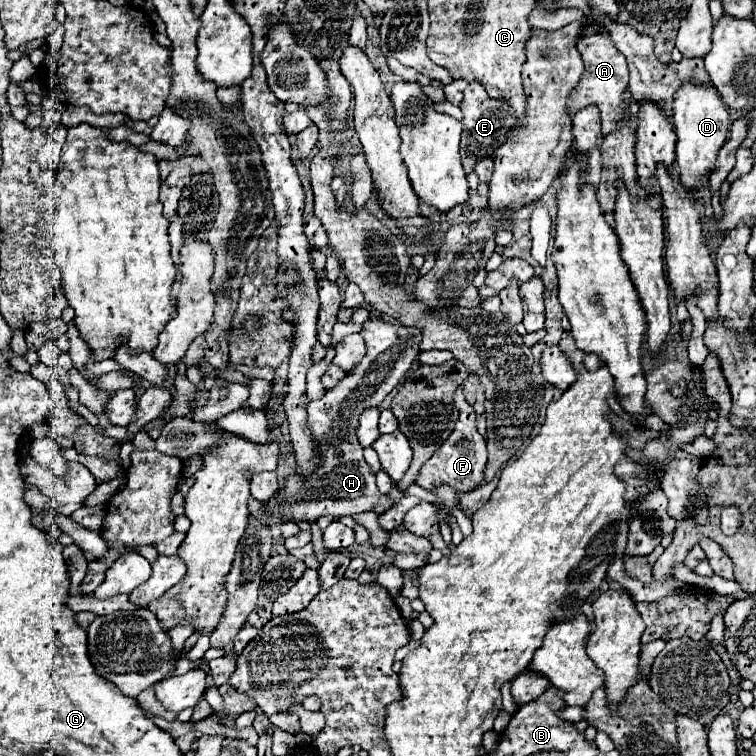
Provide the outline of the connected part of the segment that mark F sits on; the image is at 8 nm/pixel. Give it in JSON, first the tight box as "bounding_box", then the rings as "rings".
{"bounding_box":[416,386,486,494],"rings":[[[462,386],[456,390],[456,408],[460,410],[460,418],[456,422],[456,430],[450,434],[448,442],[444,442],[440,446],[440,450],[420,470],[420,478],[418,478],[416,484],[426,488],[426,490],[434,490],[434,488],[446,484],[446,486],[454,488],[458,494],[464,494],[464,492],[470,492],[470,490],[478,488],[482,484],[482,480],[484,480],[486,442],[476,430],[476,416],[472,412],[470,404],[464,400]]]}

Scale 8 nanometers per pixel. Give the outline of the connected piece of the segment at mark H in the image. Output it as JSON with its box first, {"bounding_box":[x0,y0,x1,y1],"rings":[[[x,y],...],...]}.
{"bounding_box":[266,316,420,520],"rings":[[[370,316],[364,322],[362,336],[366,340],[366,356],[362,358],[360,366],[346,374],[346,378],[332,390],[324,394],[324,398],[310,402],[310,418],[308,424],[316,436],[320,446],[318,454],[322,458],[320,466],[310,478],[302,478],[298,474],[288,476],[288,484],[284,490],[276,492],[270,502],[266,502],[270,512],[278,512],[280,518],[296,518],[316,520],[320,516],[332,514],[334,518],[352,516],[358,512],[376,512],[384,514],[396,502],[390,500],[386,494],[380,494],[376,488],[376,478],[370,472],[370,466],[362,458],[362,446],[356,442],[356,422],[364,408],[378,406],[400,382],[400,378],[408,372],[414,358],[418,356],[420,348],[420,332],[400,326],[400,322],[392,324],[384,318]]]}

